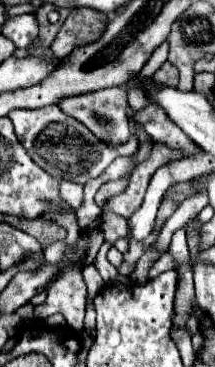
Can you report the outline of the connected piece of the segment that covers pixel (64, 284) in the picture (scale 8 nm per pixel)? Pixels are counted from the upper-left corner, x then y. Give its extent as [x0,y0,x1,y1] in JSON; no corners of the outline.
[35,267,85,333]

